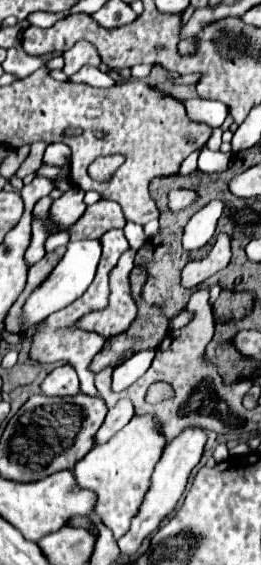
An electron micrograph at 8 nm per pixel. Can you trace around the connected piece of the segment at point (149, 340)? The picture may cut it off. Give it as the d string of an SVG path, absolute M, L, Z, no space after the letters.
M135 266L133 272L131 272L131 294L133 294L133 298L135 298L135 302L137 302L137 306L139 306L139 316L133 320L133 324L129 326L127 332L109 338L109 340L107 340L107 346L103 346L103 349L95 354L95 358L93 358L93 362L91 362L91 370L93 370L93 372L99 372L99 366L117 366L117 364L121 364L125 358L129 358L131 354L135 354L135 352L139 352L139 350L147 350L147 348L159 346L159 342L165 338L167 328L169 328L169 320L163 316L163 312L161 312L159 306L149 306L149 304L145 304L145 300L141 298L141 288L143 288L145 280L147 280L147 270L145 270L143 266Z

